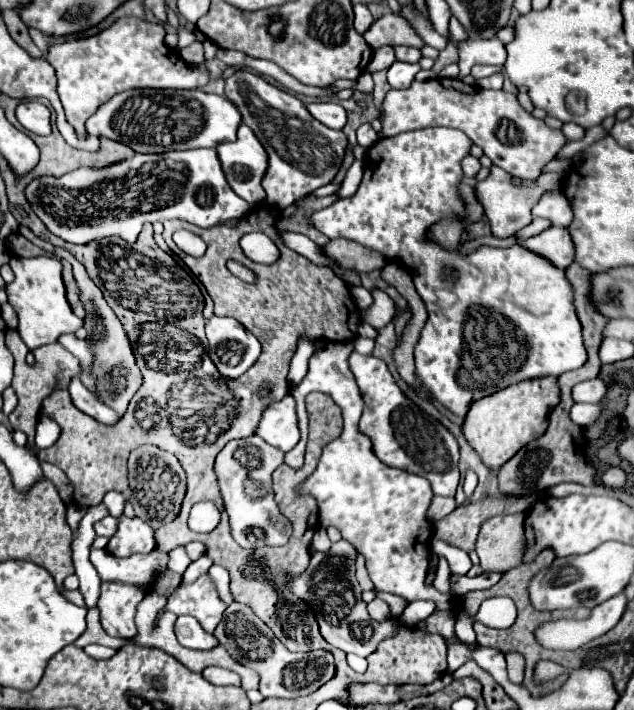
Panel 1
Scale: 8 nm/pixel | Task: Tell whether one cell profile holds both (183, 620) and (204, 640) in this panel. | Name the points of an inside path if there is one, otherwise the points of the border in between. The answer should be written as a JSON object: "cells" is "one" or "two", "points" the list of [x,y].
{"cells":"one","points":[[196,629]]}

